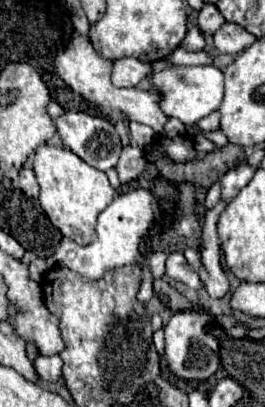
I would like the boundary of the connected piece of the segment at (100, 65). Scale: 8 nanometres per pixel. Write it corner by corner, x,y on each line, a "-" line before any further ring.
73,31
69,41
67,41
67,45
65,45
65,49
63,51
55,51
53,67
55,67
57,77
65,85
69,85
75,93
79,93
83,99
87,99
91,103
97,103
101,107
107,107
107,109
119,109
131,121
149,125
157,133
163,131
163,125
167,123
167,117
163,115
163,111
157,105
157,93
155,91
141,91
141,89
117,89
117,87
113,87
113,83
109,79
111,61
101,59
95,53
91,41
87,37
83,37
81,33

